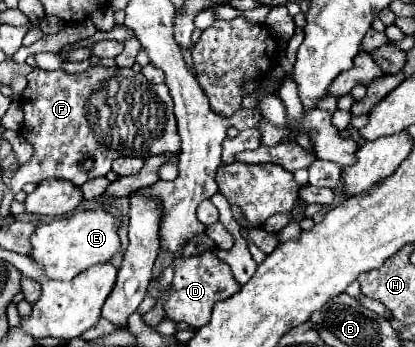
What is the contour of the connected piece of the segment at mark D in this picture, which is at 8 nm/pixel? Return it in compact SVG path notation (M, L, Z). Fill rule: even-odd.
M211 250L191 256L191 258L175 258L175 278L173 278L173 292L165 302L167 318L175 322L187 322L195 330L209 322L213 304L225 300L241 290L241 284L235 280L229 264L221 262Z

